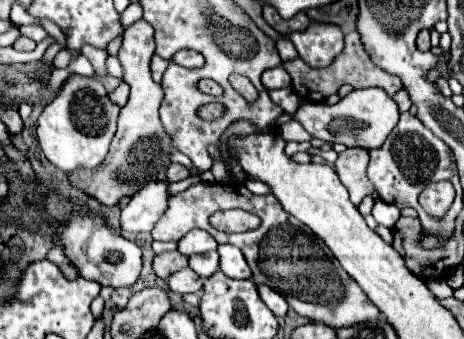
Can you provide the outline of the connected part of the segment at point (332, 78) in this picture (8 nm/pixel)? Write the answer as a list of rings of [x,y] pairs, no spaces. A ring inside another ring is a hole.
[[[351,30],[349,34],[345,34],[345,48],[343,48],[343,52],[341,52],[341,56],[337,56],[337,60],[335,60],[329,68],[309,68],[309,66],[307,66],[305,62],[301,62],[299,58],[295,58],[295,60],[291,60],[291,62],[287,62],[287,64],[283,64],[283,66],[285,66],[285,70],[291,74],[291,80],[293,80],[291,88],[301,96],[301,99],[306,100],[307,98],[309,101],[313,101],[313,98],[318,100],[326,99],[328,96],[331,96],[331,94],[335,94],[341,84],[351,84],[353,88],[381,86],[381,88],[385,88],[391,96],[403,86],[403,82],[401,82],[399,76],[393,76],[393,74],[385,72],[383,68],[377,68],[377,66],[371,62],[369,54],[365,52],[365,48],[363,48],[363,44],[361,44],[361,36],[359,36],[357,30]]]

